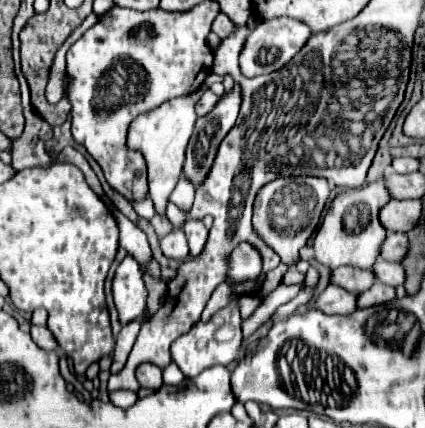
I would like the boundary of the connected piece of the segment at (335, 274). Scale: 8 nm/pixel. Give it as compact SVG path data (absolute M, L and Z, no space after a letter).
M340 266L336 270L332 270L330 276L330 284L342 286L344 290L352 292L352 294L362 294L366 292L374 282L374 274L370 270L360 270L360 268L352 268L352 266Z

